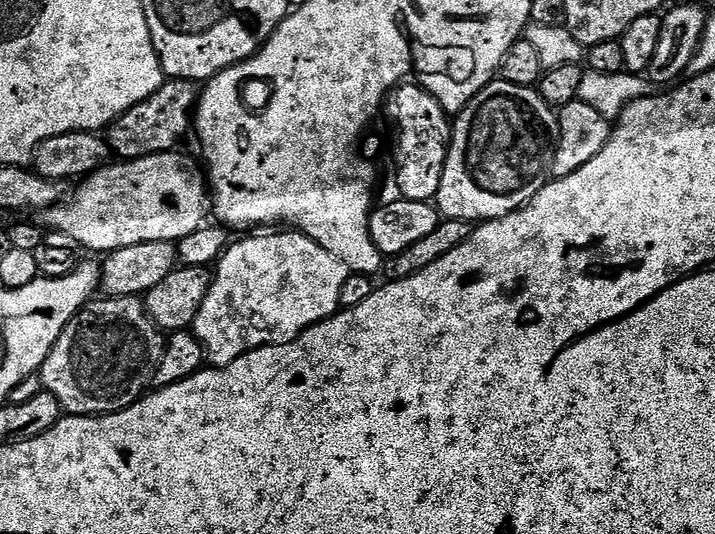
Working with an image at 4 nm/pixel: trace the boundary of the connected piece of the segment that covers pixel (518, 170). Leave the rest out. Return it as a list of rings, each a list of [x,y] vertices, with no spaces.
[[[499,78],[493,79],[455,117],[446,166],[434,201],[441,217],[469,222],[497,220],[532,201],[550,179],[557,128],[557,113],[541,98],[535,87],[523,88]]]

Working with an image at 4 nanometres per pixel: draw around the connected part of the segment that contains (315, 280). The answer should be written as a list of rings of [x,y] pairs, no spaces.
[[[276,230],[273,236],[248,234],[245,240],[229,243],[224,255],[214,265],[212,285],[196,315],[194,334],[204,347],[204,359],[213,368],[230,366],[242,354],[256,348],[285,344],[298,338],[307,328],[313,328],[335,316],[341,307],[343,284],[350,275],[347,268],[330,250],[322,250],[318,242],[299,230]]]

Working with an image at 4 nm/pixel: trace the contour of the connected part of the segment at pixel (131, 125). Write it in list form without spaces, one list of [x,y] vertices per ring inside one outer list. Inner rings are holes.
[[[169,79],[150,98],[138,102],[138,106],[126,110],[108,125],[106,139],[111,155],[126,161],[173,151],[193,127],[197,99],[198,88],[193,81]]]

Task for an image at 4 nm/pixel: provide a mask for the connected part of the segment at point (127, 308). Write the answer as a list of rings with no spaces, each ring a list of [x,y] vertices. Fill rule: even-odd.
[[[141,297],[96,298],[85,304],[66,330],[62,330],[39,370],[38,380],[44,383],[43,391],[58,398],[67,415],[102,416],[120,412],[145,395],[165,347],[165,337],[148,317]]]

